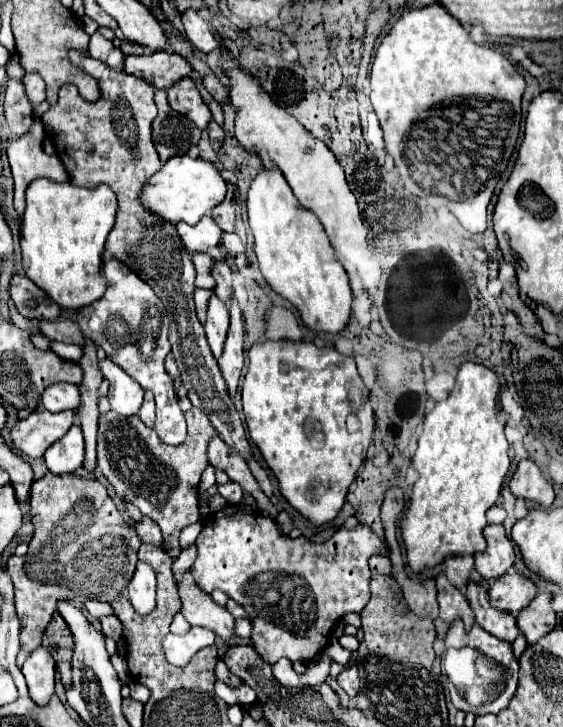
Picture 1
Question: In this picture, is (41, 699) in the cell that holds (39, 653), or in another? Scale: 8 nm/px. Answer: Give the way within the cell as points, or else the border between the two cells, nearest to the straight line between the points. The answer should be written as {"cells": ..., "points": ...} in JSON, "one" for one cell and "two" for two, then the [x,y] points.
{"cells":"one","points":[[47,676]]}

